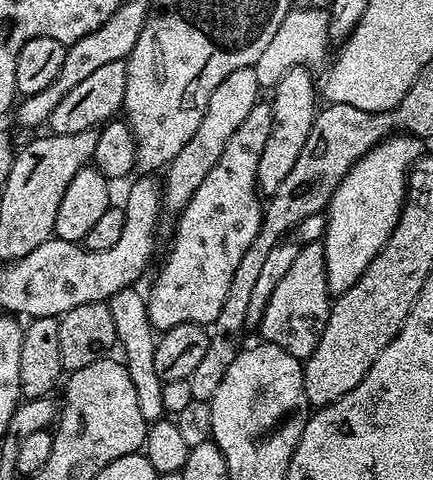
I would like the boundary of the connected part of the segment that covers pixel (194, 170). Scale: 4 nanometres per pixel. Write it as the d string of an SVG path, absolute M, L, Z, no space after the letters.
M247 66L238 68L238 72L230 72L230 76L226 76L226 80L218 84L218 88L214 88L210 96L210 104L206 104L202 124L198 124L198 132L190 136L182 152L178 152L178 156L174 156L174 160L166 167L166 173L163 175L165 178L162 178L162 206L165 211L184 210L190 196L198 192L198 184L202 184L202 180L206 180L206 175L210 173L210 168L218 164L227 142L230 141L230 136L234 136L234 131L242 125L242 120L246 120L250 108L254 108L254 104L261 101L262 89L259 80L255 69Z

